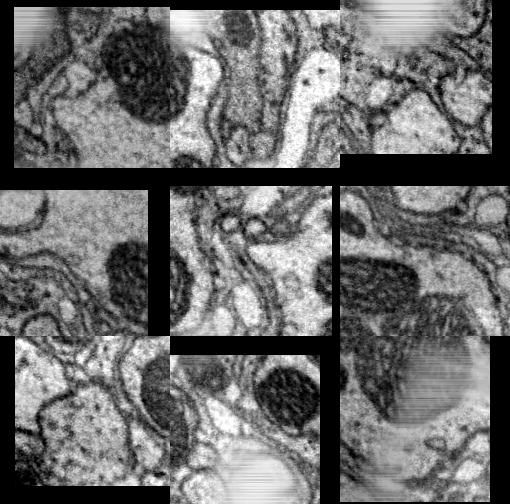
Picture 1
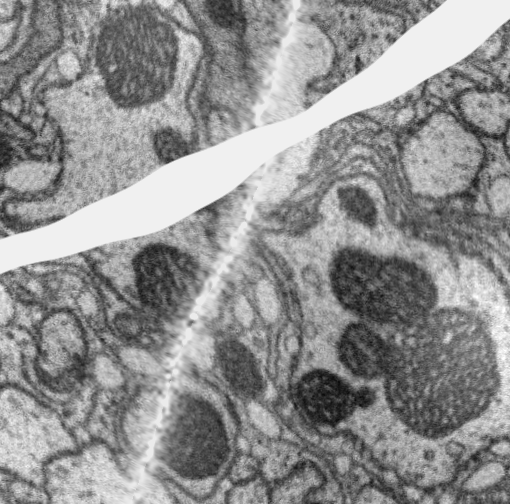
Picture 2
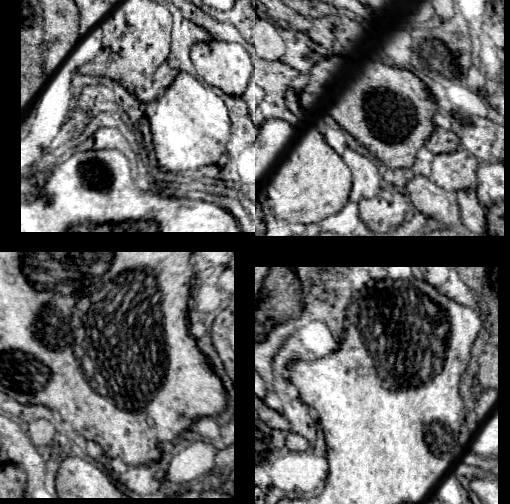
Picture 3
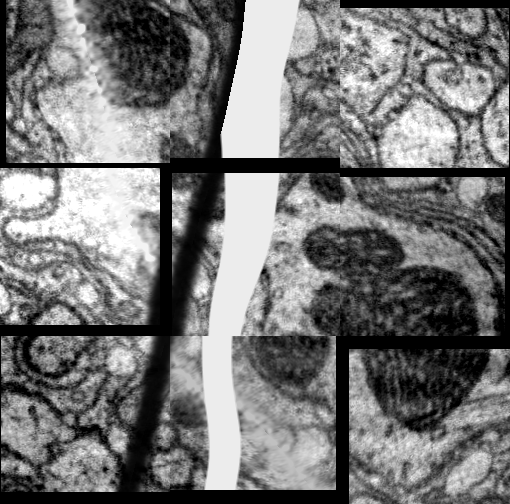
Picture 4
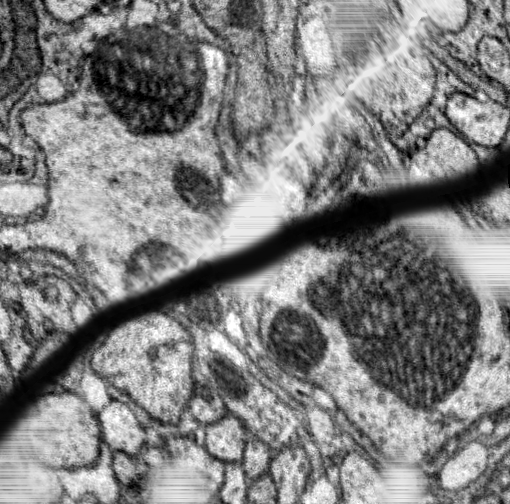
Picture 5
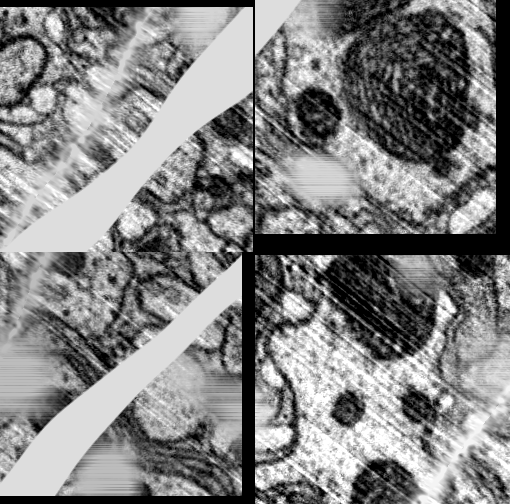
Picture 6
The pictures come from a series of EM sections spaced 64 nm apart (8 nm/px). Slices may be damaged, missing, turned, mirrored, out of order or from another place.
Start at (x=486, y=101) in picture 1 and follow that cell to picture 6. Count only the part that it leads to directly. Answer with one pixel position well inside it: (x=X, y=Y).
(x=166, y=296)

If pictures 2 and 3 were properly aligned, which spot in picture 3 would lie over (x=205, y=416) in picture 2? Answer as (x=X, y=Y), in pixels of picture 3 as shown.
(x=404, y=97)

